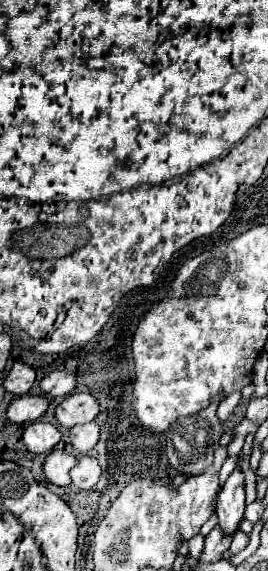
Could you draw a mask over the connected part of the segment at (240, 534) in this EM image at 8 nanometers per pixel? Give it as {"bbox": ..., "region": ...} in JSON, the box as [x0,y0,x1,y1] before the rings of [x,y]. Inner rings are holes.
{"bbox":[230,529,248,553],"region":[[[238,529],[238,531],[232,535],[230,553],[238,553],[238,551],[242,551],[246,545],[248,545],[248,537],[246,537],[246,533],[244,533],[244,531],[240,531],[240,529]]]}

